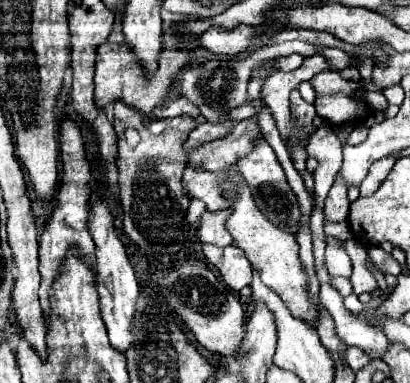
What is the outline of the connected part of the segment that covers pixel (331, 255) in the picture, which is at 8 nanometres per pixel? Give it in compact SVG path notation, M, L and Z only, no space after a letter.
M327 237L327 249L325 249L325 265L327 265L327 271L335 277L335 275L341 275L341 277L351 277L351 259L349 255L345 253L345 247L341 243L341 239L335 239L335 237Z

